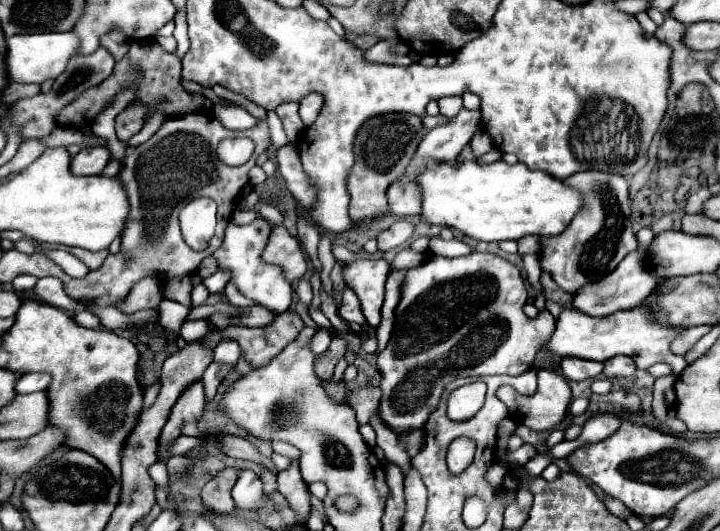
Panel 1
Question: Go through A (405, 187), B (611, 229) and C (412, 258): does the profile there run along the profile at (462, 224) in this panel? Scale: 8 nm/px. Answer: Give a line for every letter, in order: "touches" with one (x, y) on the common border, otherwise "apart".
A: touches (421, 196)
B: touches (575, 215)
C: apart

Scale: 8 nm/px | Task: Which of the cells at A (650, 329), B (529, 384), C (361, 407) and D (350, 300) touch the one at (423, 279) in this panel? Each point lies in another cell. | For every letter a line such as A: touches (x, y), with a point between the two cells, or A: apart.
A: touches (551, 335)
B: touches (525, 371)
C: touches (380, 398)
D: apart

